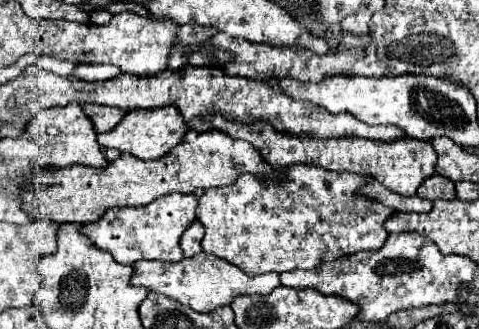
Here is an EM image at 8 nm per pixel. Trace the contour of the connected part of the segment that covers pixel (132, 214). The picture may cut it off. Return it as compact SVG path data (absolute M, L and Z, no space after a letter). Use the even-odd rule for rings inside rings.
M167 194L159 200L153 200L147 206L139 206L139 208L111 208L105 210L105 214L101 216L101 220L97 222L87 222L83 224L83 234L99 248L105 250L109 254L113 254L113 258L119 264L135 264L137 260L167 260L167 262L179 262L183 258L179 240L181 234L189 228L189 224L195 222L195 208L197 208L197 198L193 194Z

